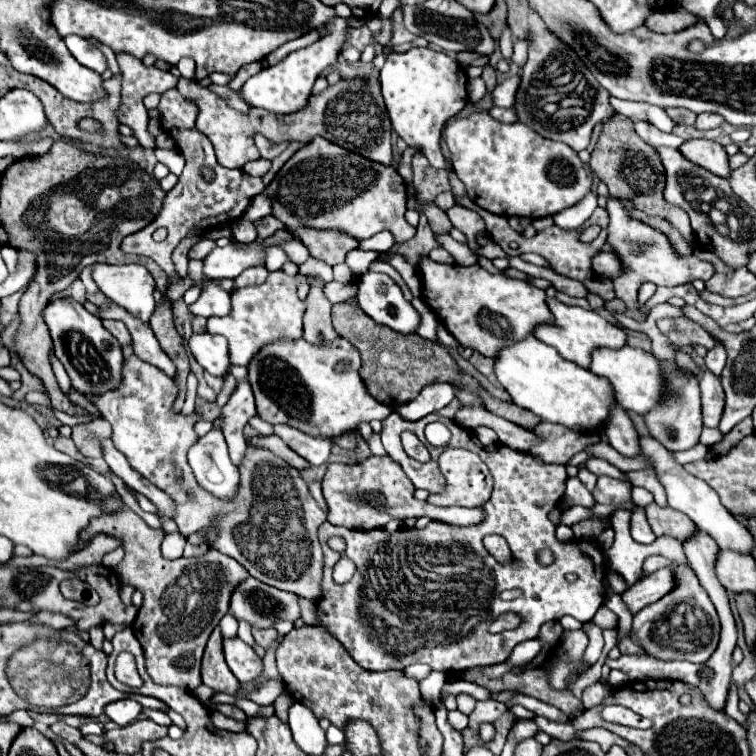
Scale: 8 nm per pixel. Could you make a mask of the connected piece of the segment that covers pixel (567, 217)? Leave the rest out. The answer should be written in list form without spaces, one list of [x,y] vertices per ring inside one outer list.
[[[589,192],[583,200],[579,200],[579,204],[555,214],[553,220],[559,228],[575,230],[575,228],[581,228],[589,220],[589,216],[593,214],[595,208],[597,208],[597,196],[595,196],[595,192]]]

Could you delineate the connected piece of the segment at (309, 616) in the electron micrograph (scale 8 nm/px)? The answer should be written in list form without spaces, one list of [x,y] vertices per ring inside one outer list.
[[[300,597],[298,600],[301,609],[301,618],[306,625],[319,625],[319,620],[315,616],[314,604],[306,598]]]

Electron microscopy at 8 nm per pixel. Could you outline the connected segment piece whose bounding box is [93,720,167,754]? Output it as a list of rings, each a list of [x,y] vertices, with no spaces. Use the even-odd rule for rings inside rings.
[[[135,720],[123,728],[115,728],[105,732],[105,736],[95,736],[95,744],[103,744],[105,738],[109,738],[115,744],[115,752],[121,754],[135,754],[141,752],[141,742],[145,740],[157,740],[167,734],[165,726],[159,726],[151,720]]]

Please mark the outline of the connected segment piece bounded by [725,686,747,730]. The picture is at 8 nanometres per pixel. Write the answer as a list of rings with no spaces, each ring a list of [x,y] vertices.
[[[731,686],[729,700],[727,700],[727,704],[725,704],[725,712],[727,712],[729,718],[733,718],[735,722],[739,722],[739,724],[747,730],[747,716],[737,708],[737,702],[739,702],[739,698],[737,698],[737,690],[735,690],[735,686]]]

